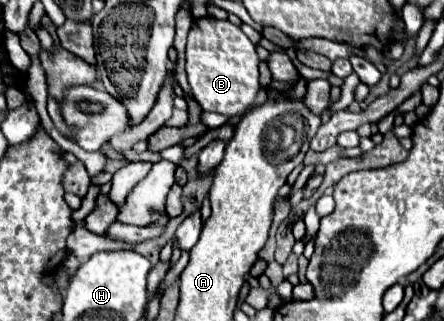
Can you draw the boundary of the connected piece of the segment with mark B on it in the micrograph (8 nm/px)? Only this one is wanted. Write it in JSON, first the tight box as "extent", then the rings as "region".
{"extent":[186,16,260,116],"region":[[[212,16],[192,22],[186,44],[186,72],[194,98],[204,112],[220,112],[228,116],[244,114],[260,90],[258,64],[260,58],[256,54],[256,46],[240,30],[240,26]]]}

